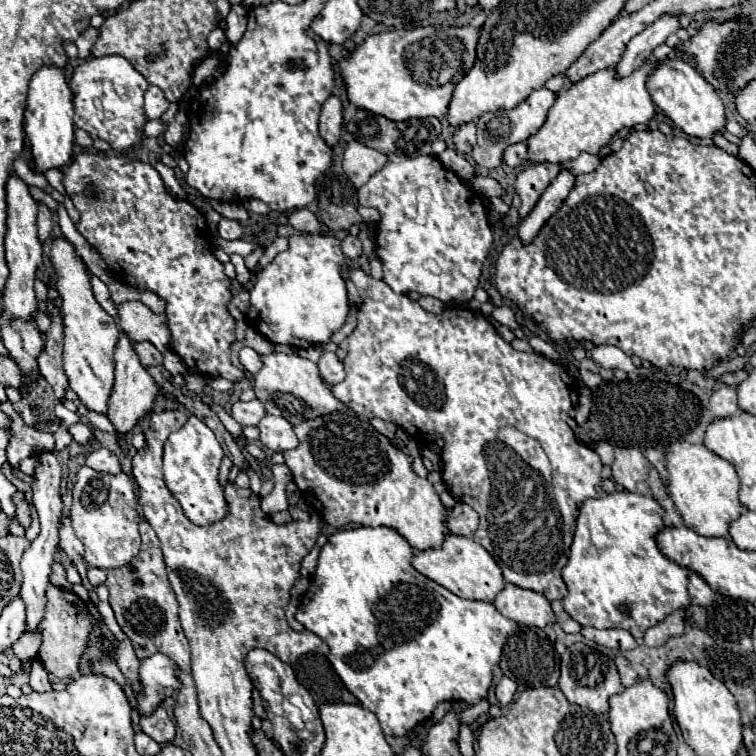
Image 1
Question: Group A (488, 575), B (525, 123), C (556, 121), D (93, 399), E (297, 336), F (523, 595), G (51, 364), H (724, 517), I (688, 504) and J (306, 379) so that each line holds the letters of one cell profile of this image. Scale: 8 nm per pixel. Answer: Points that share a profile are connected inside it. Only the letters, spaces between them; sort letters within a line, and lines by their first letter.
A
B
C
D
E
F
G
H I
J

